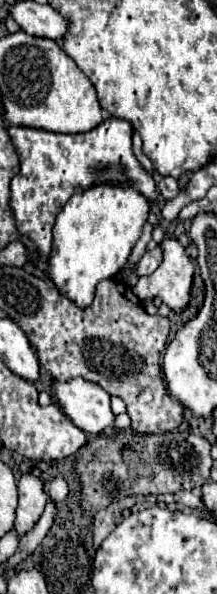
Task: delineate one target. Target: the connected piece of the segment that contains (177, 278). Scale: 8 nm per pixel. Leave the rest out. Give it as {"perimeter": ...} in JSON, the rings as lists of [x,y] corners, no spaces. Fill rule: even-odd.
{"perimeter":[[[165,234],[161,242],[163,260],[159,268],[151,276],[143,276],[133,286],[133,292],[139,296],[141,302],[147,302],[155,296],[163,300],[169,308],[175,312],[181,312],[189,304],[191,284],[193,284],[193,272],[195,266],[187,258],[185,248],[179,244],[179,240]]]}

